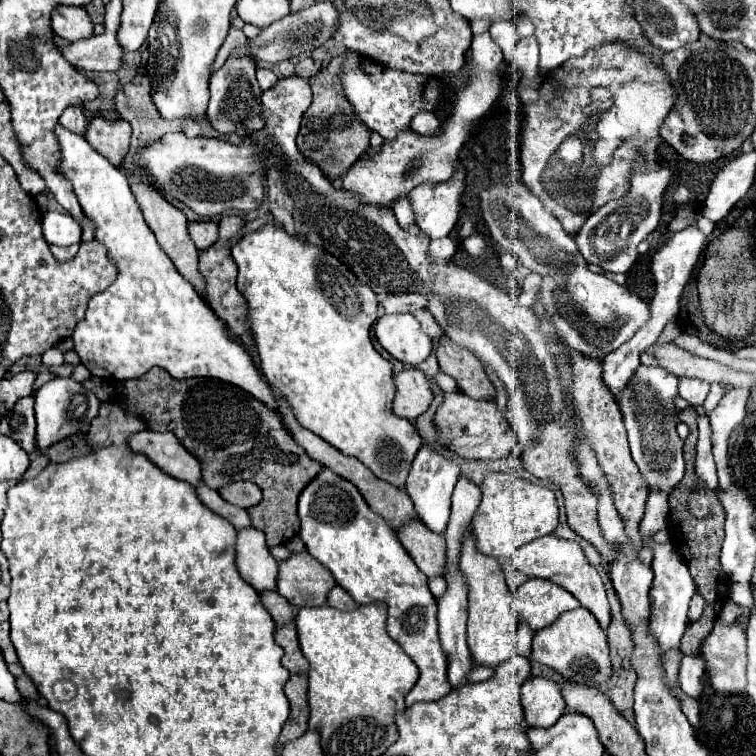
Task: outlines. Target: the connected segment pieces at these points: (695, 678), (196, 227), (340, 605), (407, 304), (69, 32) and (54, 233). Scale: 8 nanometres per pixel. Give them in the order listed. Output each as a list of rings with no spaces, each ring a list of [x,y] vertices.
[[[683,656],[679,671],[681,689],[693,698],[699,698],[703,691],[703,660],[699,656]]]
[[[189,222],[189,236],[195,242],[199,252],[205,252],[207,248],[211,248],[217,240],[217,222]]]
[[[335,586],[329,596],[327,596],[327,604],[337,608],[337,610],[353,610],[357,604],[353,602],[353,598],[341,588],[341,586]]]
[[[409,292],[409,294],[393,294],[387,296],[383,302],[383,308],[387,314],[393,312],[415,312],[419,308],[427,306],[427,298],[423,294],[417,292]]]
[[[59,6],[51,14],[51,26],[57,36],[67,42],[89,38],[93,34],[93,22],[83,8]]]
[[[47,212],[43,238],[47,244],[55,244],[55,246],[79,244],[81,228],[67,212]]]

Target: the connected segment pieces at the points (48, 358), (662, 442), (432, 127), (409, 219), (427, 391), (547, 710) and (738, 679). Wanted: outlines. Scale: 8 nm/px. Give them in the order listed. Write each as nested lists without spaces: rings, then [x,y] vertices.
[[[49,348],[45,354],[43,354],[43,364],[47,366],[55,366],[55,364],[63,364],[63,352],[59,352],[59,348]]]
[[[639,366],[629,388],[619,398],[619,408],[625,420],[625,428],[629,434],[631,456],[639,466],[649,488],[657,486],[663,492],[669,492],[677,486],[685,472],[683,462],[683,440],[677,436],[677,408],[673,398],[677,396],[677,376],[663,368]]]
[[[419,112],[417,116],[413,116],[411,120],[411,128],[419,134],[435,134],[439,130],[439,120],[433,112]]]
[[[399,198],[399,202],[395,202],[395,208],[393,208],[395,216],[397,216],[397,222],[403,226],[403,228],[411,228],[415,224],[415,212],[411,208],[411,202],[409,198]]]
[[[405,368],[399,374],[395,374],[393,382],[397,388],[393,400],[393,412],[413,422],[419,414],[423,414],[429,408],[433,400],[429,380],[425,378],[423,372],[415,368]]]
[[[529,676],[523,686],[523,710],[529,726],[551,726],[565,712],[565,700],[559,686],[543,676]]]
[[[719,618],[715,620],[715,626],[711,634],[701,642],[701,656],[705,660],[705,672],[709,676],[711,686],[715,692],[743,692],[747,684],[747,652],[745,652],[745,628],[741,622],[733,622],[731,626],[723,624]]]

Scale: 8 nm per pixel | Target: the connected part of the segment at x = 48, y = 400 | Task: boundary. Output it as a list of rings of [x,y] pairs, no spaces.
[[[53,378],[35,392],[35,412],[37,412],[37,446],[45,452],[51,444],[81,432],[97,416],[101,400],[87,390],[81,382],[73,378]]]

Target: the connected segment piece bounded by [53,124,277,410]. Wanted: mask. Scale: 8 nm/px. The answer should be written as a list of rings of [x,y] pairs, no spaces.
[[[61,124],[53,132],[61,152],[57,172],[71,182],[83,214],[95,226],[95,240],[105,244],[107,256],[117,268],[115,282],[89,300],[85,318],[75,326],[73,342],[83,366],[93,376],[115,380],[139,378],[153,366],[167,370],[177,380],[219,378],[247,390],[275,410],[271,390],[259,378],[251,356],[227,336],[223,320],[211,312],[157,244],[123,170],[95,152],[83,136],[71,134]]]

